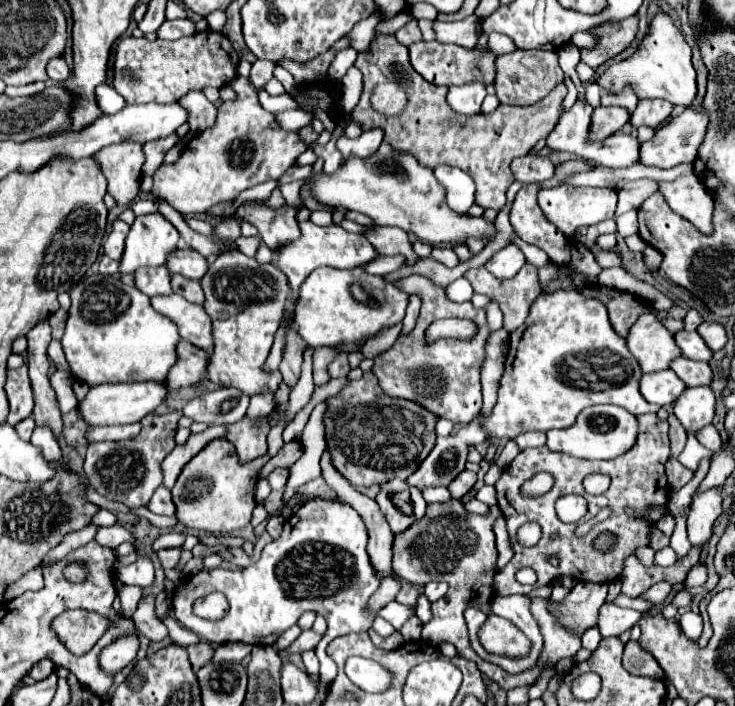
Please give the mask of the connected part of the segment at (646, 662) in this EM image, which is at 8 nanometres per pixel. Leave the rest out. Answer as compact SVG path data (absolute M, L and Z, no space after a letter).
M628 640L624 648L624 668L630 674L636 676L652 676L652 678L662 678L660 664L652 658L648 650L640 646L638 640Z

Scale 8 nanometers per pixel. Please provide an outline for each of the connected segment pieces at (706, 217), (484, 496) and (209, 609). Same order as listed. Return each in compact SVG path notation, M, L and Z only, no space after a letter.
M694 174L678 176L672 182L658 182L658 186L660 194L676 214L690 220L702 232L710 234L710 216L714 210L712 196Z
M482 486L476 492L476 498L488 506L496 506L496 488L494 486Z
M214 592L214 594L208 594L204 598L200 598L196 602L196 614L200 618L206 618L206 620L220 620L224 618L228 612L228 600L224 594L220 592Z

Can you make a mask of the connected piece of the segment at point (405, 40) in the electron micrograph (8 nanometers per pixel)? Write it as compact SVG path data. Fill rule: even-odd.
M410 20L406 26L402 26L398 32L396 32L396 38L400 44L404 46L410 46L414 42L420 42L422 40L422 32L418 28L418 22L416 20Z

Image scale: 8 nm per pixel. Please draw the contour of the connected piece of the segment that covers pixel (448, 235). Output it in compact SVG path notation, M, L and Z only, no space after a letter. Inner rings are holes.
M382 142L372 158L348 158L348 162L332 174L312 172L306 186L310 186L312 198L320 204L362 212L378 226L398 226L428 244L462 244L470 236L492 238L496 234L494 222L486 222L482 216L470 218L452 212L446 206L444 190L436 182L432 170L416 162L414 154L392 150L388 142Z

